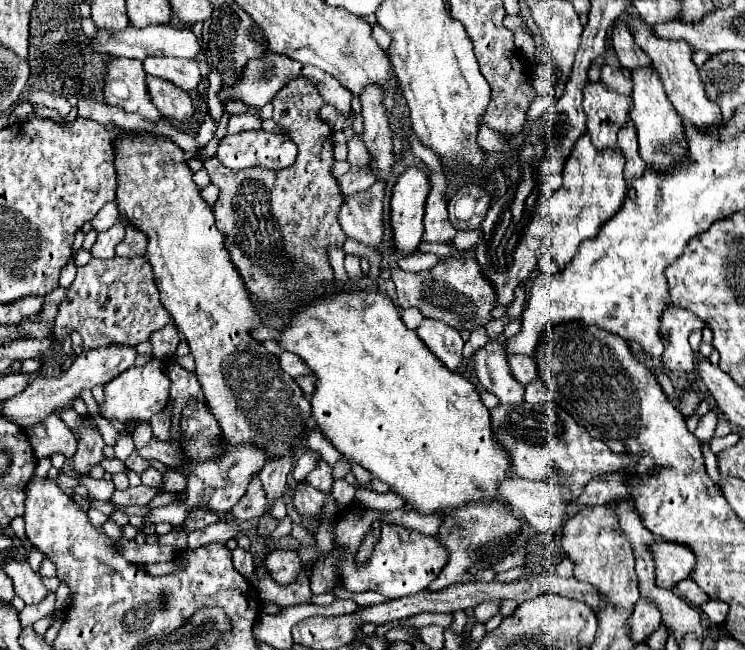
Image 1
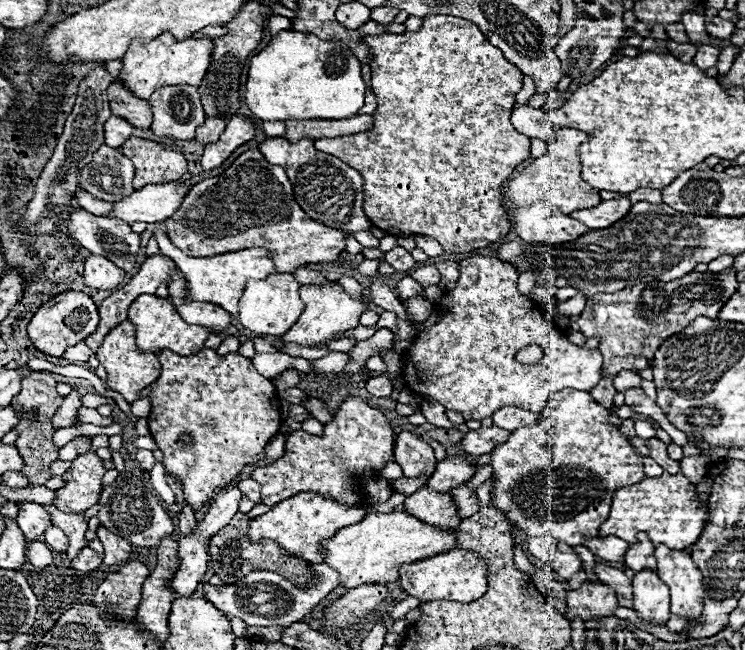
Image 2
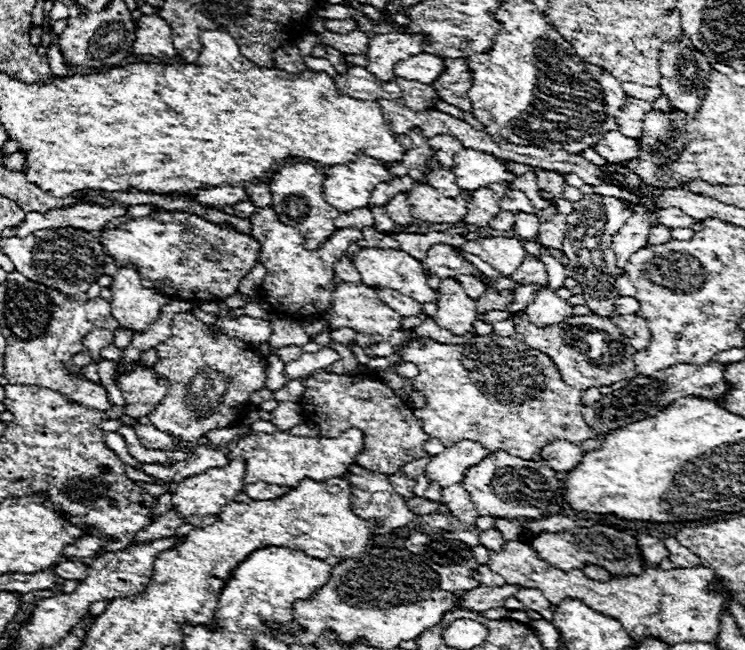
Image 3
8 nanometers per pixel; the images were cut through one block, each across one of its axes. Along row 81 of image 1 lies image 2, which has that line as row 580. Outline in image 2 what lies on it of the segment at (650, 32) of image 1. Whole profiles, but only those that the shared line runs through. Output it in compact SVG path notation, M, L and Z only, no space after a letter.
M658 546L654 550L658 564L656 574L670 588L672 614L682 618L698 618L702 614L702 574L690 554Z

